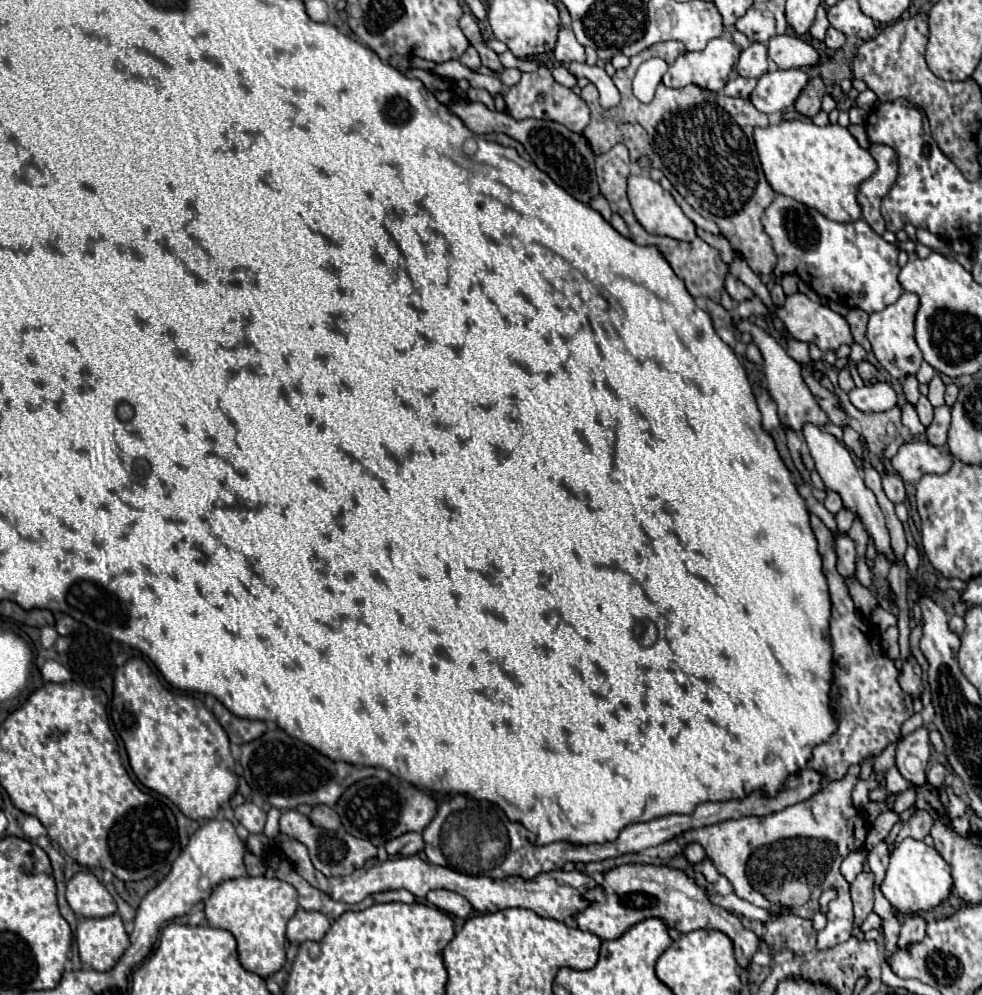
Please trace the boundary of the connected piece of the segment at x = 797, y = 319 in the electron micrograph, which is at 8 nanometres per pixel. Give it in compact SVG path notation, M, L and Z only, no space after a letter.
M795 292L791 296L785 298L785 304L783 306L775 306L775 314L777 318L783 322L783 326L787 328L787 332L795 338L795 340L801 340L801 342L813 342L817 344L823 352L827 350L837 350L841 344L851 344L853 342L853 336L851 336L851 330L849 330L849 324L847 320L833 312L831 308L819 304L819 302L811 302L805 294L801 292Z

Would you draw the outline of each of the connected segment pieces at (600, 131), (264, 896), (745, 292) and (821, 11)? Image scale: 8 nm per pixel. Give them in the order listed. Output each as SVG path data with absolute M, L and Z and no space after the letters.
M661 42L633 56L631 64L625 70L617 70L617 74L613 76L613 82L623 96L621 104L615 108L619 112L615 116L623 122L637 120L647 132L643 132L639 124L617 124L603 116L605 110L599 103L598 90L593 84L589 84L581 90L583 102L591 108L591 122L583 130L583 136L589 140L595 156L605 154L611 146L621 142L629 148L631 162L647 156L651 160L651 166L659 166L661 160L659 170L667 176L667 180L679 190L679 194L693 206L695 212L719 226L721 234L731 242L733 250L745 258L749 268L755 274L773 272L777 258L771 246L771 238L763 232L761 214L773 202L775 192L771 190L771 186L767 192L767 180L753 142L753 130L757 126L769 124L767 114L759 112L749 100L727 98L725 94L709 92L699 86L687 86L681 90L659 86L653 102L649 104L641 104L631 92L631 80L641 62L659 56L667 64L671 64L679 54L685 52L687 48L683 46L683 42Z
M245 876L225 880L213 888L205 902L205 916L213 928L229 930L239 948L245 970L259 976L277 972L285 962L285 924L297 910L297 890L275 876Z
M727 274L727 278L725 278L725 288L727 288L727 292L729 292L729 296L733 298L733 300L737 300L737 302L743 302L743 300L749 300L749 298L753 298L755 294L751 292L751 288L747 288L739 278L735 278L733 274Z
M819 6L819 8L817 8L817 18L815 18L815 22L813 22L813 26L811 26L809 34L811 34L813 38L817 38L817 40L823 40L823 38L825 38L827 28L829 28L827 12L825 12L825 8L823 8L823 6Z

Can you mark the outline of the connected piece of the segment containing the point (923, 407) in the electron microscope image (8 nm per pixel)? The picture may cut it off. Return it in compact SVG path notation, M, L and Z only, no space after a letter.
M921 396L921 398L919 398L919 404L915 406L915 410L917 410L917 414L919 414L921 424L923 424L923 426L929 426L931 420L933 420L933 406L931 406L931 402L927 400L927 396Z

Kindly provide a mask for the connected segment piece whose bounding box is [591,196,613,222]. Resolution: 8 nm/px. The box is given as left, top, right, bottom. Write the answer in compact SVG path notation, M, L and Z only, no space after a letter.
M599 196L597 200L593 200L593 202L591 202L591 208L597 210L607 222L611 220L611 214L613 214L613 212L611 212L611 208L609 208L609 204L607 204L607 200L605 200L603 196Z

